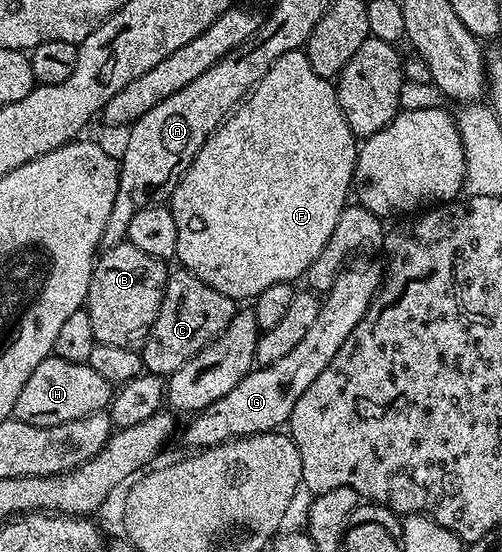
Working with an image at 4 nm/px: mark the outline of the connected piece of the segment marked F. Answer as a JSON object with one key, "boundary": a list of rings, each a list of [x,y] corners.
{"boundary":[[[299,49],[284,53],[264,73],[264,77],[250,92],[248,101],[243,102],[233,113],[226,116],[226,120],[214,130],[214,134],[206,140],[206,144],[199,149],[196,157],[190,163],[190,168],[182,174],[176,189],[170,194],[168,206],[172,217],[176,221],[176,259],[185,270],[190,271],[200,281],[212,285],[220,293],[224,293],[229,299],[241,301],[253,300],[268,285],[277,283],[294,283],[305,276],[308,265],[320,257],[320,249],[328,245],[328,237],[332,237],[332,229],[336,229],[336,221],[340,221],[340,213],[348,206],[346,194],[351,194],[354,181],[354,166],[358,160],[359,144],[340,109],[340,101],[335,84],[331,80],[320,77],[312,65],[308,65],[308,57],[305,50]]]}

